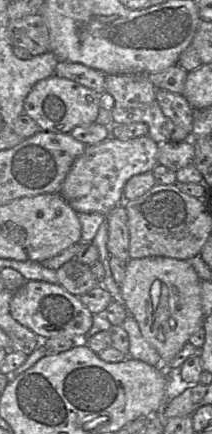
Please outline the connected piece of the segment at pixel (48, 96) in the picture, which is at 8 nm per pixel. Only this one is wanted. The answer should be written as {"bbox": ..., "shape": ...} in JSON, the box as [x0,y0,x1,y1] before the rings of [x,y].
{"bbox":[24,75,101,133],"shape":[[[52,75],[38,81],[24,101],[24,112],[40,127],[41,131],[70,133],[78,126],[96,122],[100,110],[101,94],[73,80]]]}

